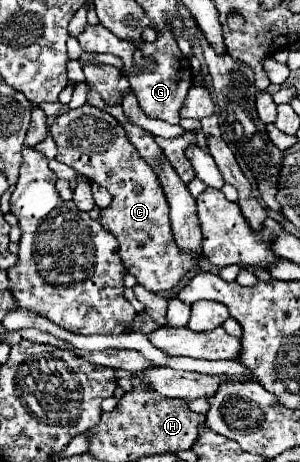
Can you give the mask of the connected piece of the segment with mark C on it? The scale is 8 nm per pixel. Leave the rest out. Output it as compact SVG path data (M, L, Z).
M91 105L69 109L53 121L49 133L57 143L57 161L73 167L113 195L111 205L100 212L103 215L101 225L117 237L121 261L127 271L137 277L139 285L151 293L165 293L179 285L185 273L201 269L199 255L189 251L183 253L173 239L167 197L153 167L135 153L135 147L109 113Z

